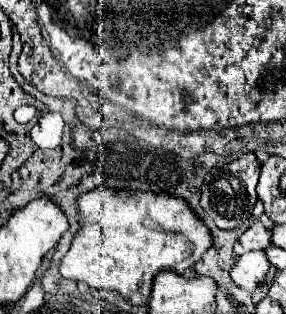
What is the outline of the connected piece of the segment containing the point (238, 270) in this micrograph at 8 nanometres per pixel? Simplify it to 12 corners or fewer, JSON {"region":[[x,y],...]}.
{"region":[[262,250],[236,260],[230,278],[252,292],[262,284],[270,262]]}

